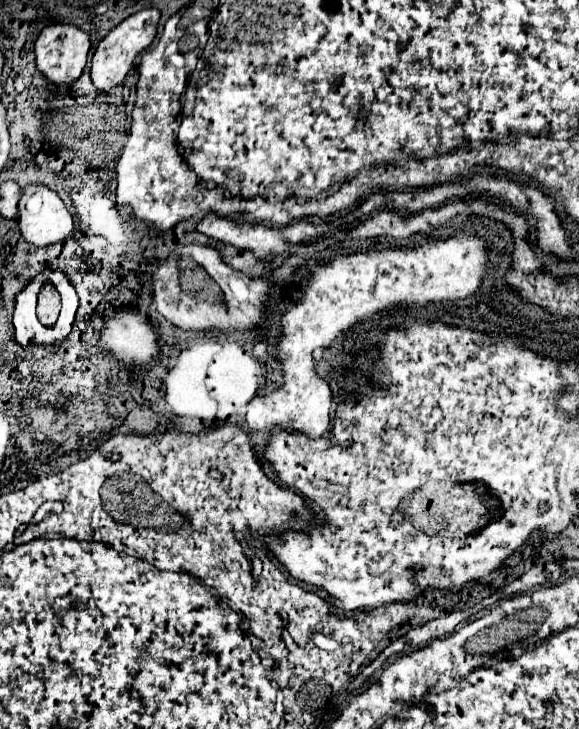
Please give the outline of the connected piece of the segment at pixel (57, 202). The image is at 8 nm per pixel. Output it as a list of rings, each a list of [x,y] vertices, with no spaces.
[[[31,183],[23,189],[18,203],[18,227],[25,241],[45,247],[71,235],[73,217],[55,191],[43,183]]]

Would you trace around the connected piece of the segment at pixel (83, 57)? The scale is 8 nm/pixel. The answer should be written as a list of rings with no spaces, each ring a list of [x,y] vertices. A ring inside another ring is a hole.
[[[53,23],[47,25],[37,41],[35,41],[35,55],[37,55],[37,67],[39,71],[53,83],[67,83],[77,81],[83,73],[83,67],[87,63],[87,53],[91,47],[91,37],[83,29],[69,25],[69,23]]]

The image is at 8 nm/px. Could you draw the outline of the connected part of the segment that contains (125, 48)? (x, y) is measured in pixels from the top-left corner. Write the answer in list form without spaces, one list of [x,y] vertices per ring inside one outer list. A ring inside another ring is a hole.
[[[151,7],[151,9],[143,9],[143,11],[127,17],[125,21],[121,21],[115,29],[111,29],[107,33],[107,37],[97,45],[97,49],[93,53],[93,85],[97,89],[109,91],[109,89],[117,87],[119,83],[123,83],[137,53],[147,49],[151,45],[151,41],[155,39],[157,23],[159,23],[159,9]]]

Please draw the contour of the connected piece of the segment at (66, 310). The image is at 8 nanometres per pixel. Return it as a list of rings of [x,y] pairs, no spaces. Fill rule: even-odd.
[[[45,267],[41,273],[37,273],[37,275],[31,279],[31,283],[29,283],[23,291],[19,291],[19,293],[15,295],[13,327],[15,327],[15,339],[17,339],[17,343],[21,343],[23,347],[27,347],[29,343],[53,343],[53,341],[61,341],[61,339],[65,339],[65,337],[69,335],[69,331],[71,331],[73,321],[75,321],[75,311],[77,311],[77,307],[79,307],[79,297],[77,297],[77,293],[75,293],[73,283],[69,281],[69,277],[67,277],[63,271],[51,271],[49,267]],[[43,283],[53,283],[53,285],[57,287],[57,291],[61,293],[61,299],[63,299],[61,315],[59,315],[59,319],[57,319],[57,323],[55,323],[53,327],[45,327],[45,325],[41,325],[41,321],[39,321],[37,315],[35,315],[37,291],[41,289]]]

